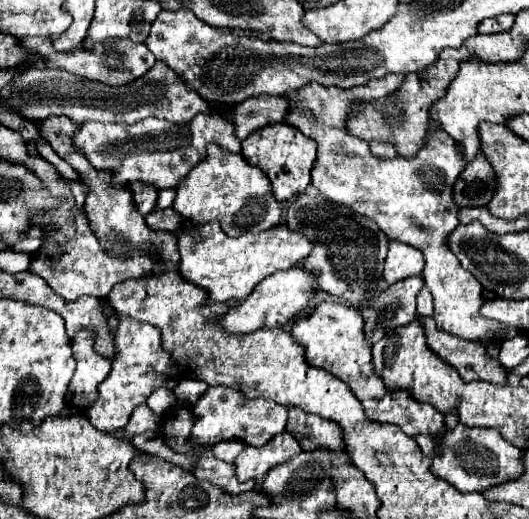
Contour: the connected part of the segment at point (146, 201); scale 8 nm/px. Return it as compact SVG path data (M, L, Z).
M136 182L136 186L130 186L130 190L134 192L136 208L144 216L156 208L156 194L160 192L160 190L156 190L156 186L140 186L140 182Z

